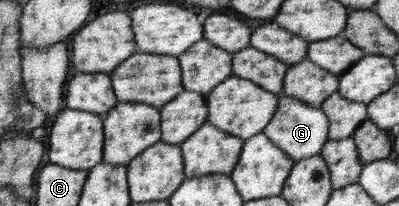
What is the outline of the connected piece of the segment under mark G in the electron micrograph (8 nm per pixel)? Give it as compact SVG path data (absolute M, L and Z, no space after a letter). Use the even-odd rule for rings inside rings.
M281 95L275 117L266 127L264 134L297 162L321 155L323 147L330 140L330 126L330 118L322 109L305 105L303 101L299 101L295 97Z

